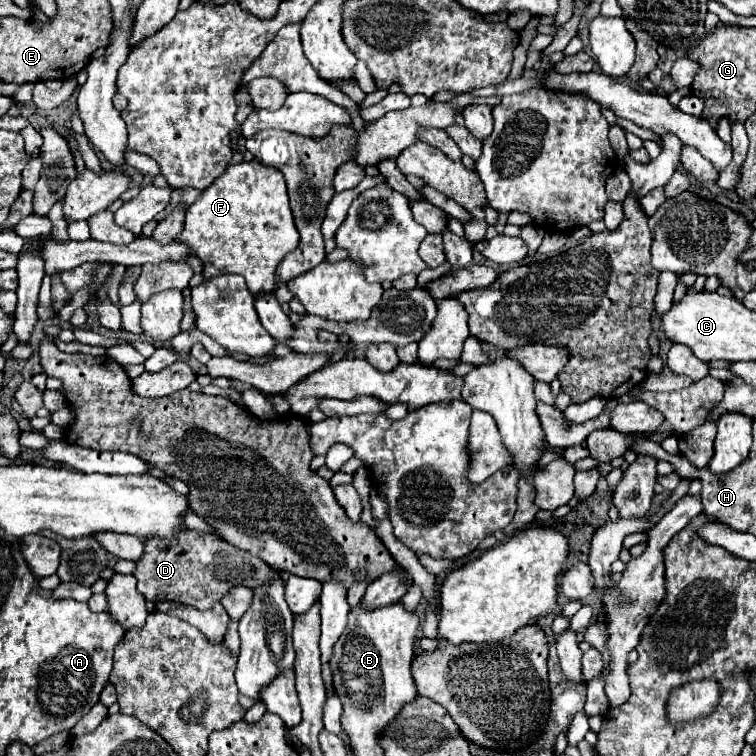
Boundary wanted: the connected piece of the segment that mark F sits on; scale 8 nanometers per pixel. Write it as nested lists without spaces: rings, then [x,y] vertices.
[[[260,160],[240,162],[236,166],[228,166],[218,180],[186,210],[184,230],[176,238],[186,244],[194,256],[198,256],[204,264],[204,278],[214,278],[222,274],[240,274],[246,278],[248,290],[252,296],[274,292],[276,290],[276,268],[284,260],[284,256],[298,246],[298,230],[294,226],[294,218],[288,204],[286,182],[284,176],[276,168],[266,168]]]

